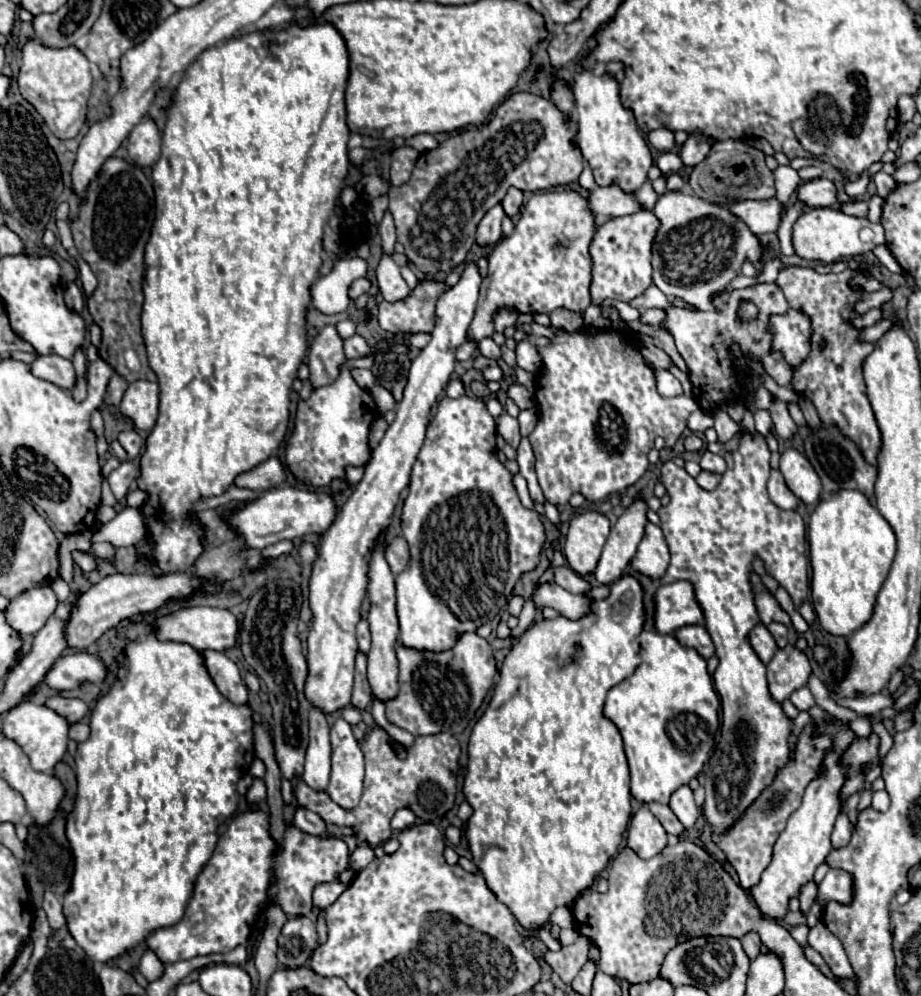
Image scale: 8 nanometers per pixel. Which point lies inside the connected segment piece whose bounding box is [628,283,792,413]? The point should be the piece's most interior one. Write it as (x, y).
(704, 340)

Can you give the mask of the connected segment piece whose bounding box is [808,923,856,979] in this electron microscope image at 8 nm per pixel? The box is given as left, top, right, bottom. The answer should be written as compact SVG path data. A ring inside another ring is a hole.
M818 923L814 929L810 929L808 943L810 943L810 947L814 947L824 957L824 961L830 965L830 969L832 969L832 973L836 977L856 979L854 971L852 971L852 967L848 963L848 957L846 957L846 951L844 951L842 943L838 941L836 935L832 935L826 929L824 923Z

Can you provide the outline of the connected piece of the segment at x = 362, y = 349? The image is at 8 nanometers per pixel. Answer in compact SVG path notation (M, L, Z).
M354 335L350 339L344 341L344 351L346 351L346 357L348 359L358 359L358 357L364 357L370 353L370 347L368 343L364 341L364 337L360 335Z

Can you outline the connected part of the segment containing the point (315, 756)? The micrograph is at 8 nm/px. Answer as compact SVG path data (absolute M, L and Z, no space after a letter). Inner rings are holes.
M310 709L310 743L306 749L306 763L302 781L316 791L326 791L330 779L330 739L326 717L318 709Z

